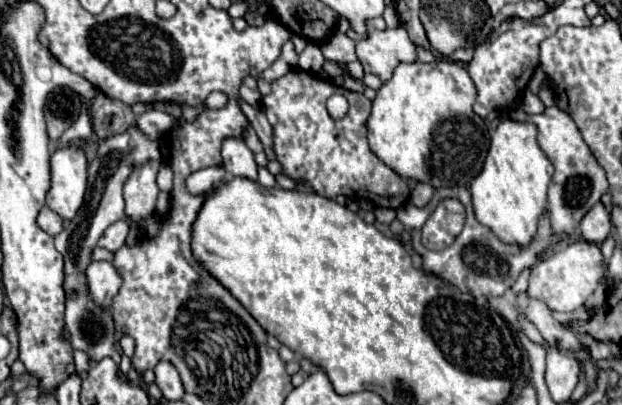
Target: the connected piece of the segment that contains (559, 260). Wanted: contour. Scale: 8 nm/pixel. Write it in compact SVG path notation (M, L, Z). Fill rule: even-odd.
M576 241L560 247L552 257L540 261L530 269L528 279L528 297L544 301L552 311L576 311L580 309L592 291L598 285L598 279L604 275L604 257L598 245L588 241Z

